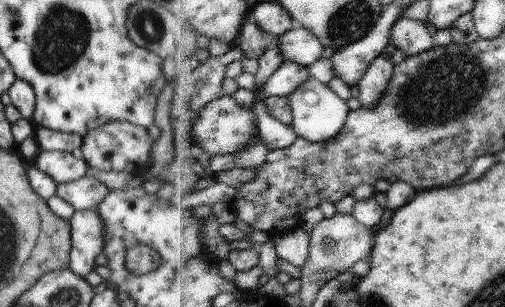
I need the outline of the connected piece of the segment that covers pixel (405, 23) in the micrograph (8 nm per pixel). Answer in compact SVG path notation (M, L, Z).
M403 17L394 26L391 43L403 50L406 58L429 52L437 45L425 21Z

